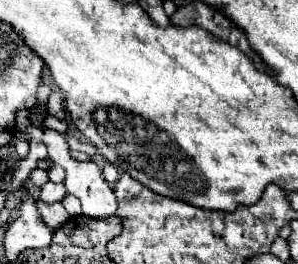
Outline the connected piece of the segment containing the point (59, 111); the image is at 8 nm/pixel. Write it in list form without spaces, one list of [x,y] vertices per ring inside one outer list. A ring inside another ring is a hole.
[[[55,91],[55,93],[49,95],[49,101],[47,101],[47,111],[49,111],[49,115],[55,117],[55,119],[59,119],[59,121],[63,121],[65,115],[67,115],[65,105],[63,105],[63,99],[65,99],[65,95],[63,95],[61,91]]]

